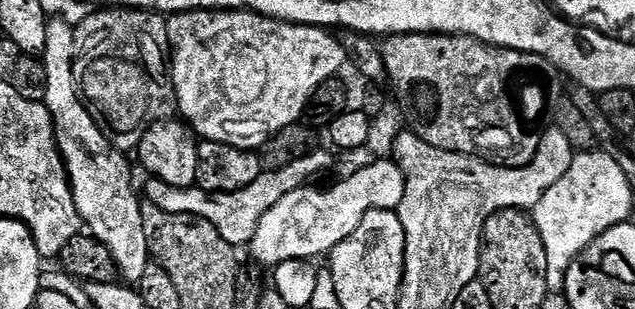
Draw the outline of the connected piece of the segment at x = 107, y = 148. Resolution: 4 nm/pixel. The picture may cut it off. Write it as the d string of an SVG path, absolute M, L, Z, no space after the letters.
M50 18L46 25L47 45L43 54L45 64L46 109L53 116L57 132L57 146L65 160L65 170L73 187L73 200L84 226L94 239L111 251L122 280L140 284L143 269L151 262L150 232L143 229L142 196L133 192L133 175L129 172L126 152L120 151L97 128L89 116L89 108L79 90L79 72L75 66L79 58L77 32L61 19Z

